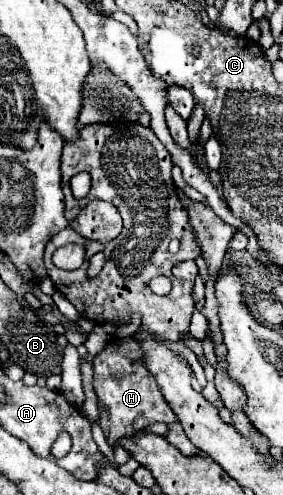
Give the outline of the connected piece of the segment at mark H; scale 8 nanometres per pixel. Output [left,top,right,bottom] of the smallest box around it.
[93,337,177,447]

